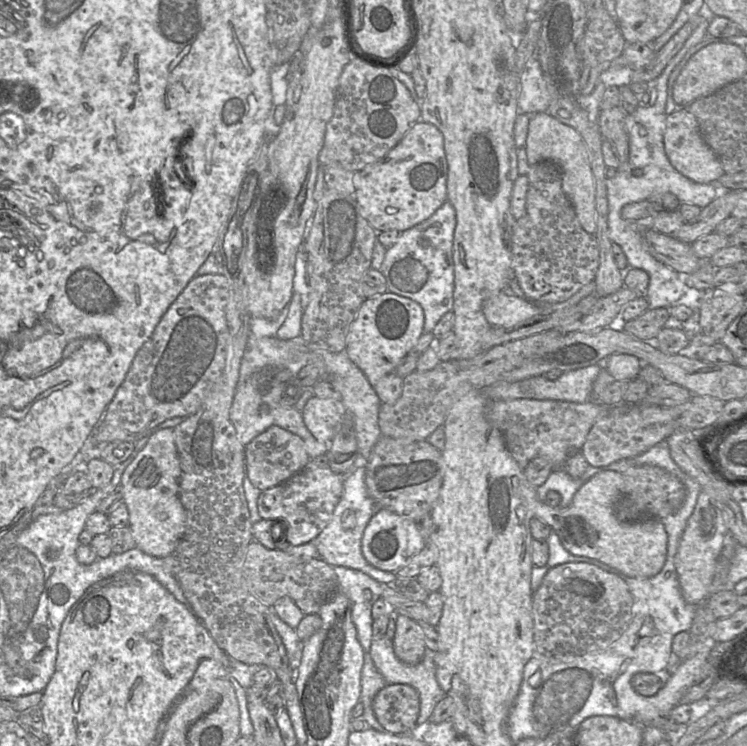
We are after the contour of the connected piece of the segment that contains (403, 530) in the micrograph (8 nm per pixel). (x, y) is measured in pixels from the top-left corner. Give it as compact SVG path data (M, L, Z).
M381 508L372 516L364 530L361 549L365 559L374 567L396 572L419 553L426 542L418 531L414 520L387 508Z

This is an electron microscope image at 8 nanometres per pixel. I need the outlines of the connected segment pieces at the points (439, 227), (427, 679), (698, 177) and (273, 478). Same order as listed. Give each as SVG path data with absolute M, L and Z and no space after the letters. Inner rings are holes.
M446 201L427 220L401 232L398 240L386 249L383 263L378 270L386 280L387 292L409 298L421 305L425 333L432 332L442 316L453 309L455 226L455 210Z
M386 636L380 639L373 639L370 646L370 655L374 665L380 674L384 677L387 684L407 684L417 690L420 699L420 711L417 719L417 725L429 722L429 718L436 704L442 698L444 698L444 696L446 696L439 686L436 678L434 653L435 651L426 648L422 661L415 665L409 665L403 663L397 658L393 648L393 640Z
M679 108L666 117L665 153L672 166L688 179L702 184L718 182L725 173L713 150L705 143L697 119L686 108Z
M270 426L245 446L245 476L260 491L277 486L303 470L310 461L305 443L296 434L279 426Z

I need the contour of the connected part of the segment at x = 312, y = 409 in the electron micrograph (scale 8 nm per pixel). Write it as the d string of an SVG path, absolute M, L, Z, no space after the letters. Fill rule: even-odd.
M313 395L301 411L303 421L311 434L319 441L329 443L336 426L343 417L341 400L320 398Z

